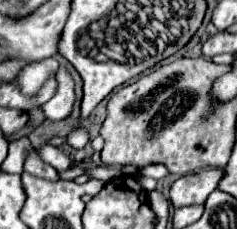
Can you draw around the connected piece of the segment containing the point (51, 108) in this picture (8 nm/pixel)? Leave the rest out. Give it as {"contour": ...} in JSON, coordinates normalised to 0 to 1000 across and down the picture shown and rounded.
{"contour":[[[270,288],[245,297],[236,314],[236,341],[245,341],[245,402],[219,437],[203,437],[186,463],[177,463],[177,489],[203,524],[270,524],[304,498],[304,472],[312,472],[312,437],[321,437],[321,410],[312,410],[312,349],[304,332],[287,323],[287,306]]]}

